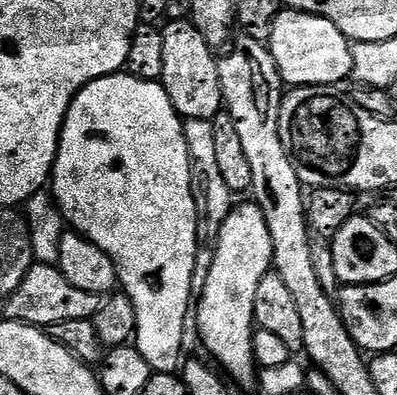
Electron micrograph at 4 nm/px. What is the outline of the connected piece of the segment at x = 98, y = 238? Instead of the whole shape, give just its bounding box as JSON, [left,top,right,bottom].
[50,71,199,373]

